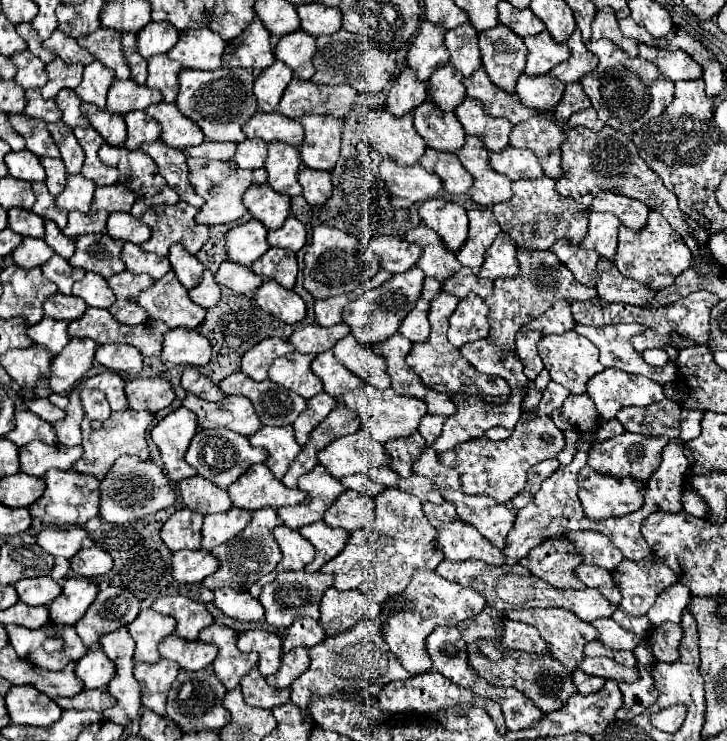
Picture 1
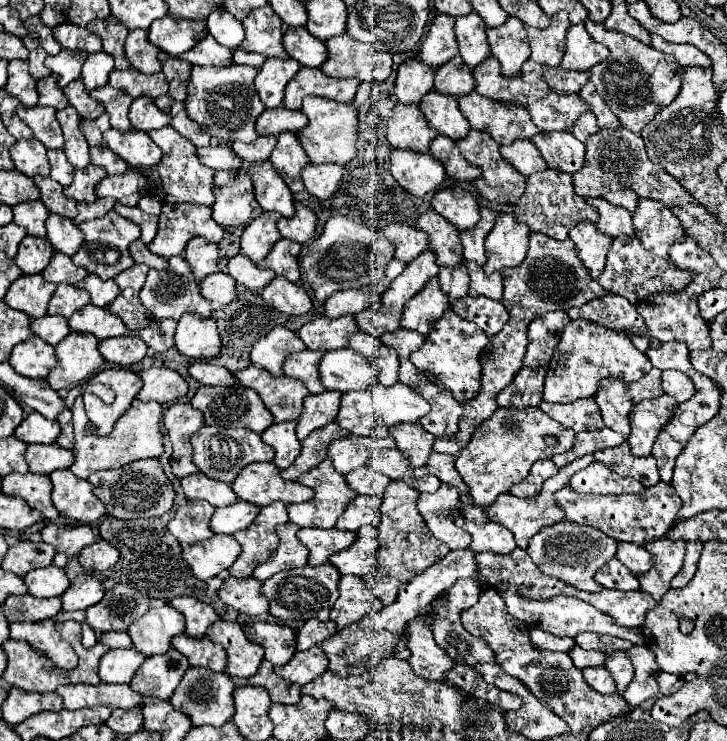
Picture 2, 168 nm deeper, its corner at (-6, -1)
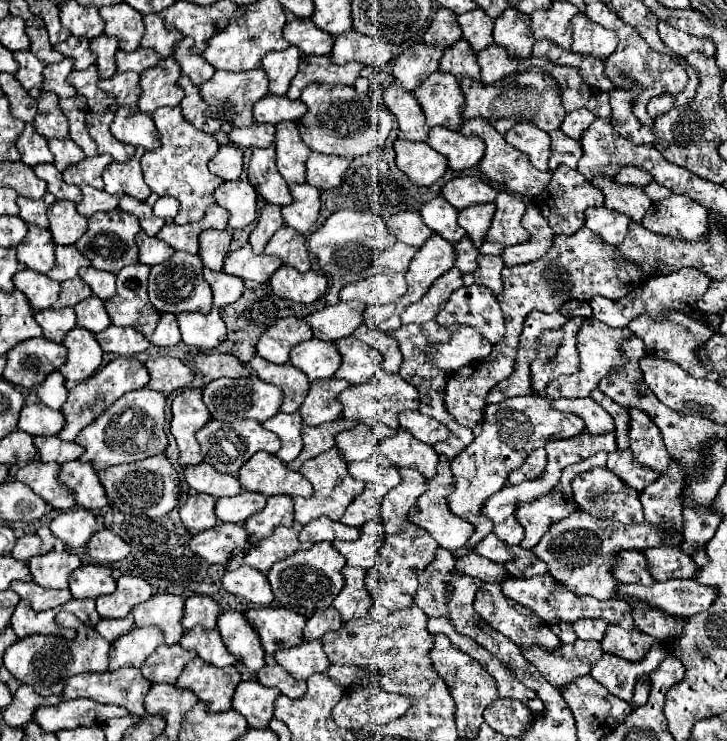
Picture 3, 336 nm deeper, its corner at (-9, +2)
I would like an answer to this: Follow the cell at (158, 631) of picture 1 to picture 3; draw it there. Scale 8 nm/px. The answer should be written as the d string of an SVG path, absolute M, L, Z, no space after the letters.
M157 593L145 603L135 605L131 613L133 613L135 625L159 627L165 633L165 643L173 645L173 643L179 643L179 639L185 633L185 629L181 627L183 603L185 603L185 597L181 595Z

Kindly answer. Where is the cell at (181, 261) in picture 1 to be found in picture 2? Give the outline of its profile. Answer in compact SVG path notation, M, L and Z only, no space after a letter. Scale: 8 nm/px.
M192 238L186 244L184 258L192 268L196 282L204 280L212 272L218 272L218 246L216 244L208 244L206 240Z

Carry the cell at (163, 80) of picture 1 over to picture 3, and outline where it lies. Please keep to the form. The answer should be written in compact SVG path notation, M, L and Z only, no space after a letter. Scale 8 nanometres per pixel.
M185 37L181 41L181 45L175 47L173 57L175 57L175 61L179 61L183 75L189 75L193 85L203 85L205 81L209 81L213 77L215 69L201 55L191 53L191 47L193 47L191 37Z

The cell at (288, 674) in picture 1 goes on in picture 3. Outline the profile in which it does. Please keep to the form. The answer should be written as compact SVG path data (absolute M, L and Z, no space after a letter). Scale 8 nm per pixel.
M303 641L293 649L275 653L275 661L287 669L295 679L309 679L313 673L321 673L329 667L329 659L321 641Z

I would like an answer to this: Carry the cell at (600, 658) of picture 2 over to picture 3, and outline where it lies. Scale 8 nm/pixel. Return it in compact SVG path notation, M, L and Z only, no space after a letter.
M577 639L575 643L561 643L555 651L531 645L521 647L521 653L553 687L565 687L577 677L589 675L595 661L603 655L603 649L599 641Z

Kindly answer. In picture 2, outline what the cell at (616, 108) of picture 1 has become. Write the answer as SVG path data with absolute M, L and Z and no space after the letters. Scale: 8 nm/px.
M592 20L586 22L586 30L596 42L610 48L610 56L590 70L590 82L594 82L596 92L606 100L610 112L620 120L620 124L630 132L640 134L652 116L678 96L684 68L680 68L680 64L676 64L668 54L640 44L622 32L604 30L602 24L594 24Z

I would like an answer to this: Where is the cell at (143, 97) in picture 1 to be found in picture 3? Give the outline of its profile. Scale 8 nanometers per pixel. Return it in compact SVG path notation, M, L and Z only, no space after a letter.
M139 47L139 49L131 51L131 53L119 49L115 59L117 59L117 71L119 71L119 73L123 73L123 71L143 73L145 69L155 67L155 65L159 65L159 61L161 61L161 57L159 57L153 49L143 49L143 47Z

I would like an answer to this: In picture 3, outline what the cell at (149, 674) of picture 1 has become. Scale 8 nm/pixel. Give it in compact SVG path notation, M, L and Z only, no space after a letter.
M159 645L143 663L141 673L153 683L175 683L183 667L195 657L195 651L185 651L181 645Z

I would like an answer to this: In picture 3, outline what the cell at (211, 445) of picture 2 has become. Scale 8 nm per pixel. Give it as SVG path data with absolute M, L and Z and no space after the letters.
M211 419L199 433L197 433L197 441L201 445L201 453L205 457L205 461L209 465L213 465L215 469L223 471L223 473L231 473L237 475L239 469L249 461L251 455L255 455L257 451L267 451L267 453L277 453L281 443L279 437L265 429L259 421L255 419L243 419L243 421L217 421Z

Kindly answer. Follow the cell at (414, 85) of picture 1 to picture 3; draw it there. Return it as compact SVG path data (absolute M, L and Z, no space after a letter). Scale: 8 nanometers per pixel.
M427 43L411 45L393 65L393 75L407 91L415 91L431 73L439 69L441 49Z

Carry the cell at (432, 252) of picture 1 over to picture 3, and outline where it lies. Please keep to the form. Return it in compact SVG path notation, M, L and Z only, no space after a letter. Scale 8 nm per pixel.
M441 195L433 197L423 205L421 217L435 233L451 243L457 243L465 235L463 229L459 229L457 225L457 211Z

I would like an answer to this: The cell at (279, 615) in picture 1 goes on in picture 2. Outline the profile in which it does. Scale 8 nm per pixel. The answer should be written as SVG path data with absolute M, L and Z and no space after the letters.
M328 562L316 568L304 566L274 574L262 584L262 594L270 602L270 614L282 622L298 622L298 620L306 622L310 618L328 620L328 614L338 598L338 580L340 572Z

